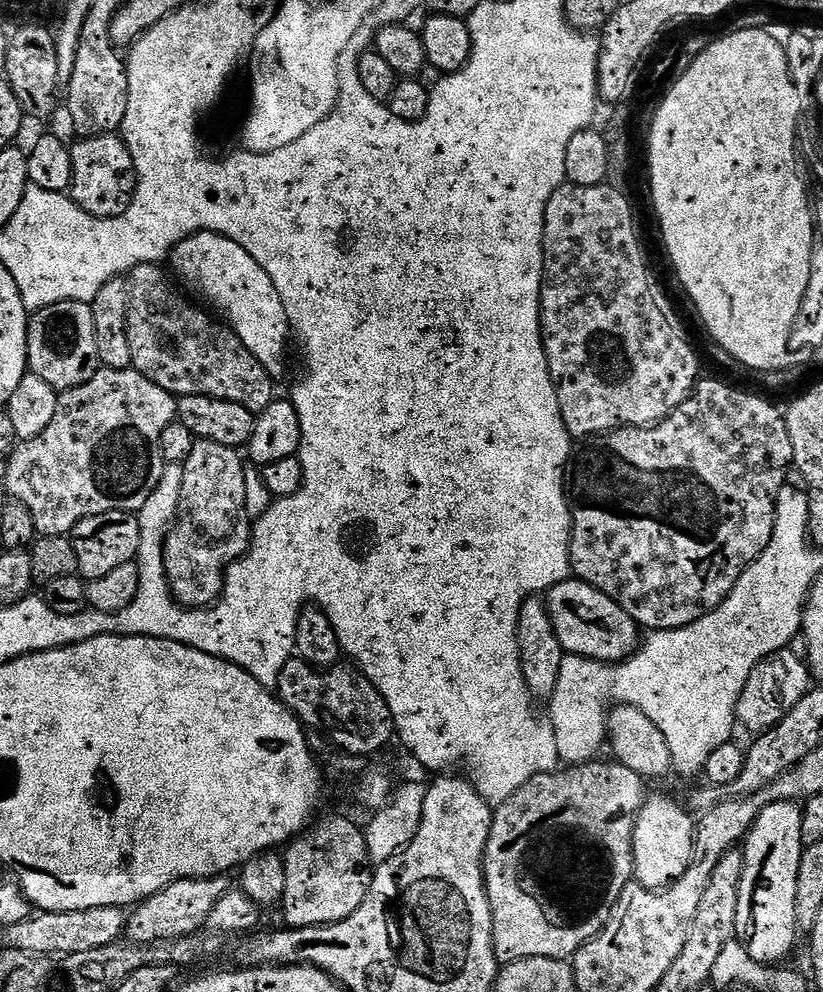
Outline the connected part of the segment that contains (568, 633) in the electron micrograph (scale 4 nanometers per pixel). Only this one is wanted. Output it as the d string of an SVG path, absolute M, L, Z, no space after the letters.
M575 578L564 580L558 586L548 589L546 603L552 614L552 626L565 653L601 662L619 662L633 651L632 640L628 637L627 630L620 628L621 617L615 611L599 612L584 601L600 602L604 599L602 590L590 586L585 580Z

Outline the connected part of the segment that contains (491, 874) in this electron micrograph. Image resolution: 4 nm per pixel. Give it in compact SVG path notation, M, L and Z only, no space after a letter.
M615 762L609 764L580 764L577 768L561 767L555 772L544 772L536 776L526 786L522 786L506 802L502 802L492 813L490 838L484 851L484 888L488 891L492 910L492 933L494 934L494 950L497 961L509 964L522 958L554 958L568 960L576 955L576 951L588 940L593 940L606 926L622 890L633 883L632 871L632 839L638 814L646 799L646 781L643 776L634 774L634 770L626 770L626 766Z

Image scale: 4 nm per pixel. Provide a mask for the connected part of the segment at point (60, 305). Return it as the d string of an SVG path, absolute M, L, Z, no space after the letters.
M83 300L54 302L29 315L28 372L42 378L53 392L59 394L88 382L101 367L91 303Z

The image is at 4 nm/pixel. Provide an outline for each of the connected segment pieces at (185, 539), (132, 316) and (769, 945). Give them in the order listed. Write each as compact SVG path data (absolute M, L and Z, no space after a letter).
M197 440L190 458L184 460L180 510L164 539L164 569L172 595L181 605L189 604L189 609L200 610L220 599L224 590L224 574L229 564L239 561L248 550L252 538L253 525L248 524L248 480L244 477L244 460L241 453L230 446L218 442Z
M139 264L126 280L132 367L177 398L209 396L238 402L254 414L267 413L274 402L273 377L227 324L197 307L162 269L160 264Z
M791 799L766 806L753 822L742 844L744 869L740 875L735 935L759 964L775 965L797 943L794 894L798 866L805 850L802 842L802 808Z

